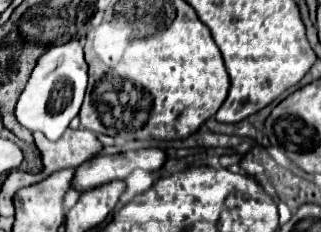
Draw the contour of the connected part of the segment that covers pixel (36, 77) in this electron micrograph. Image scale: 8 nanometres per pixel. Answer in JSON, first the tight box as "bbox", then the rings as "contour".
{"bbox":[16,40,88,140],"contour":[[[70,40],[66,44],[46,50],[46,54],[38,58],[38,64],[32,70],[32,76],[16,104],[18,122],[30,132],[42,132],[48,140],[58,140],[68,128],[70,120],[78,116],[80,102],[84,100],[86,92],[86,82],[88,64],[84,60],[82,44],[78,40]]]}

